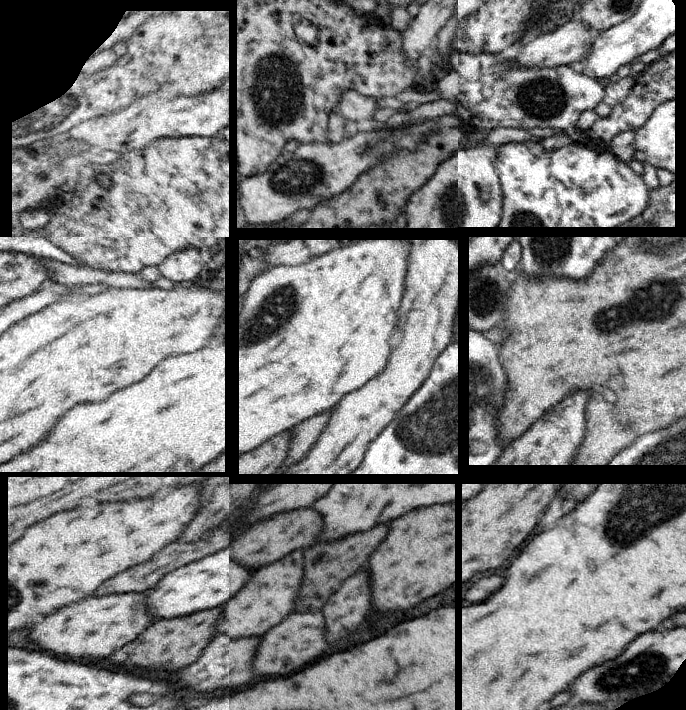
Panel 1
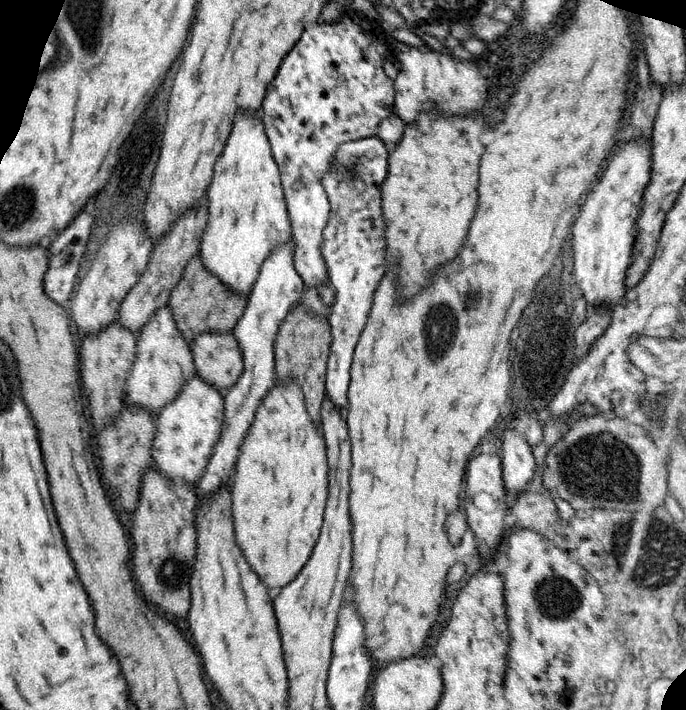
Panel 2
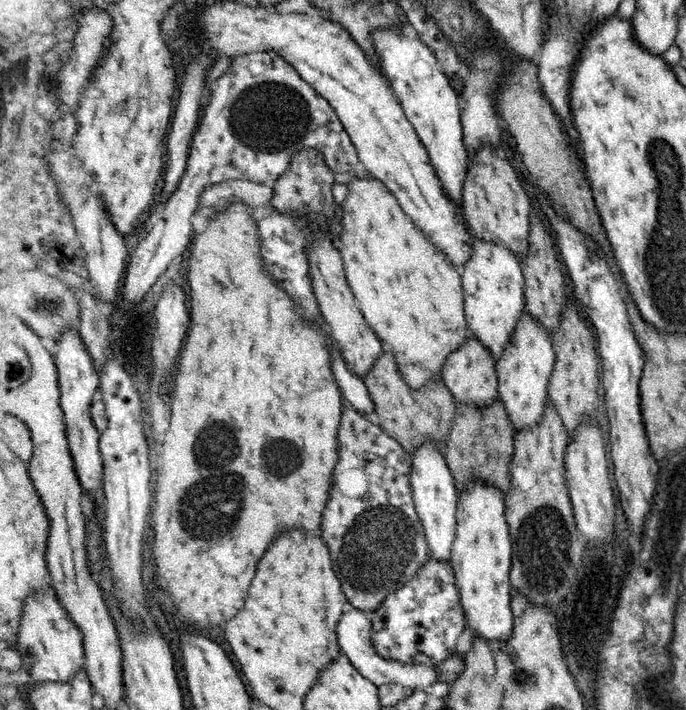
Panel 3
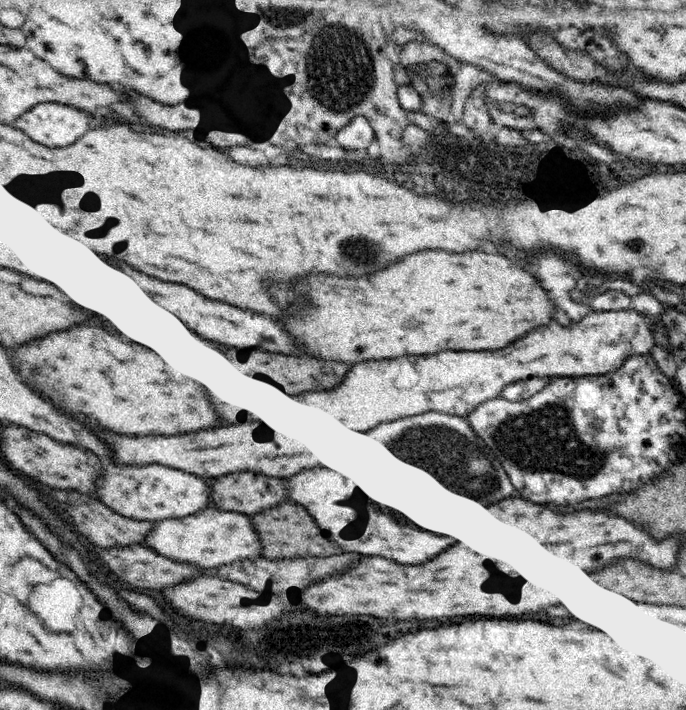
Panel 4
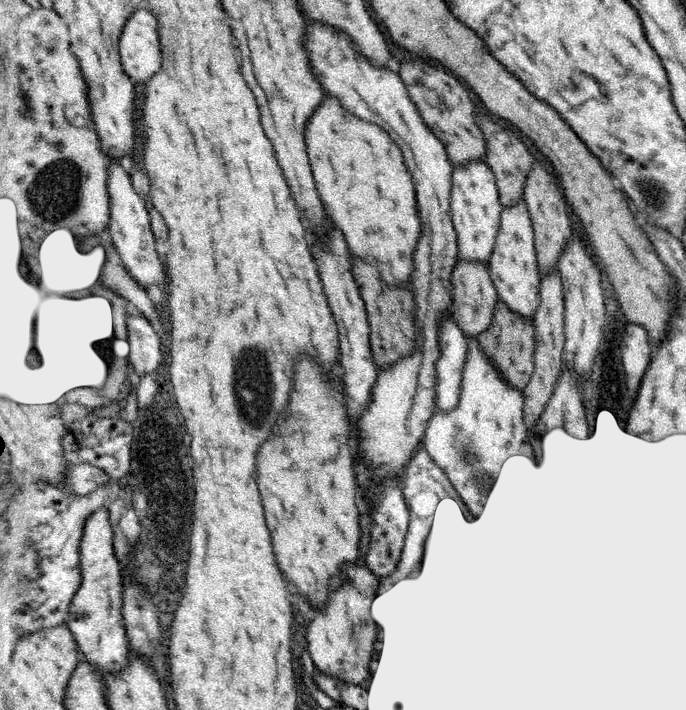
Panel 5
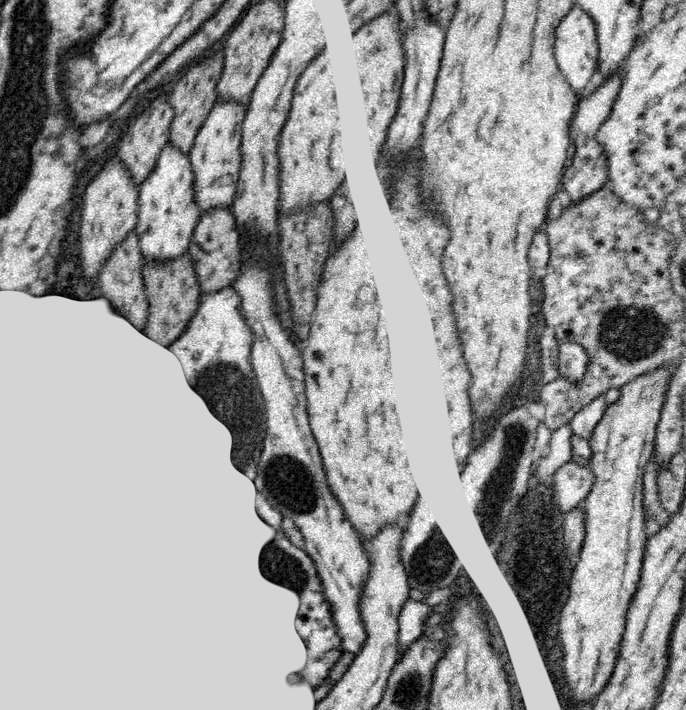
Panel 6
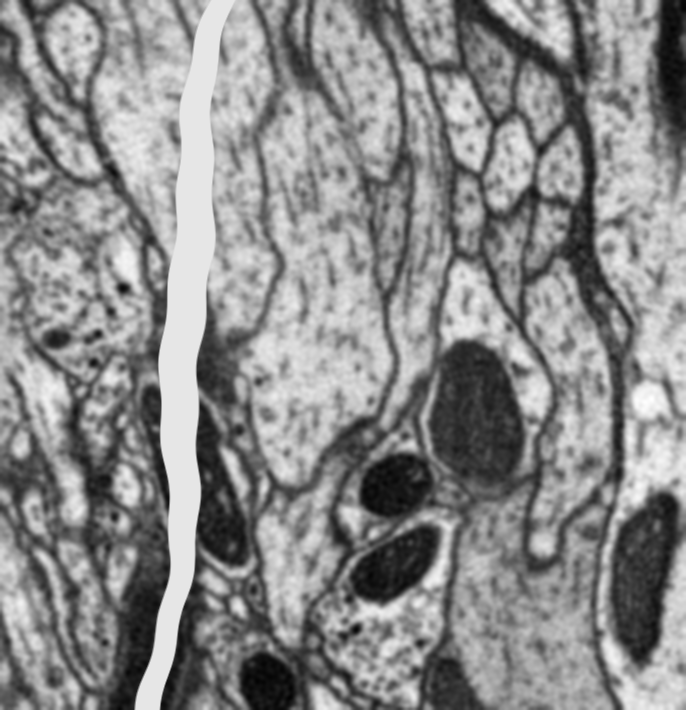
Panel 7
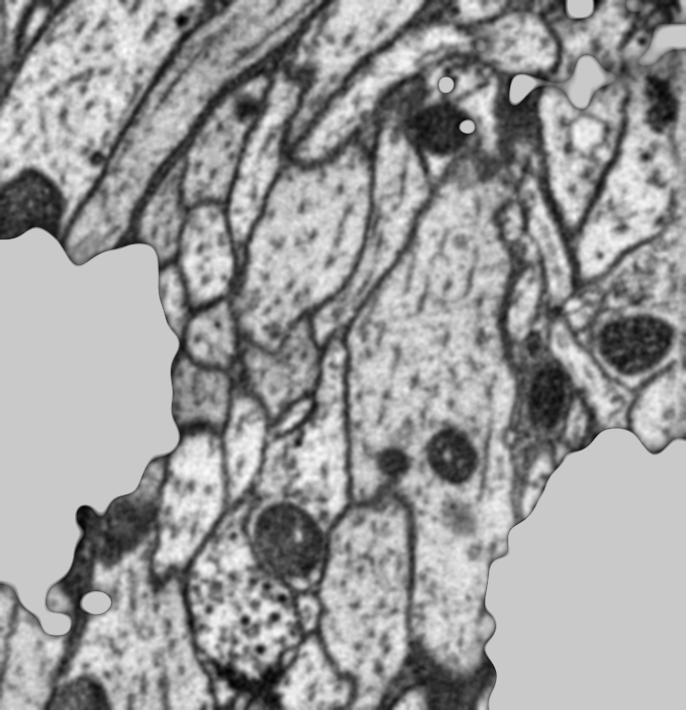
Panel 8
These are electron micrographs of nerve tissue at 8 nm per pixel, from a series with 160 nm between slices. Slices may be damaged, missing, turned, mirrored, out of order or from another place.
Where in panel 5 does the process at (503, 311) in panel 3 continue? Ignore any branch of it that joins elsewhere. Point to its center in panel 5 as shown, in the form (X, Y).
(476, 209)

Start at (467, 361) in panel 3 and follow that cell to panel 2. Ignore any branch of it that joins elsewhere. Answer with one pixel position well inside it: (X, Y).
(218, 361)

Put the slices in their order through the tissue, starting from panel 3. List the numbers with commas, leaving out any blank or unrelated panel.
3, 8, 2, 5, 4, 6, 7, 1

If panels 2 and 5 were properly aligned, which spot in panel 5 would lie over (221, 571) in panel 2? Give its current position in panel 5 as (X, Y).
(395, 122)

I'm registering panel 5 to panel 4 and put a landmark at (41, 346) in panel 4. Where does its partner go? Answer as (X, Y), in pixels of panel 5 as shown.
(317, 77)

